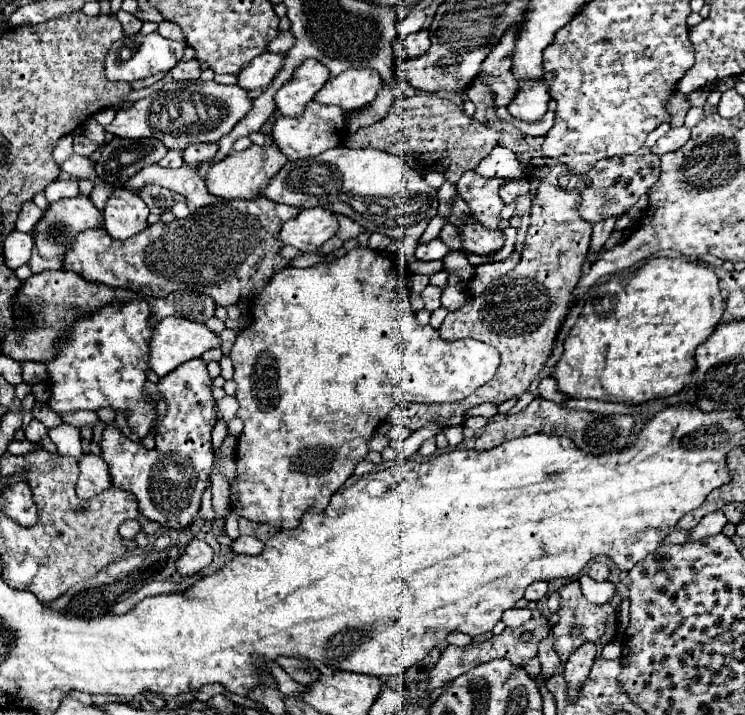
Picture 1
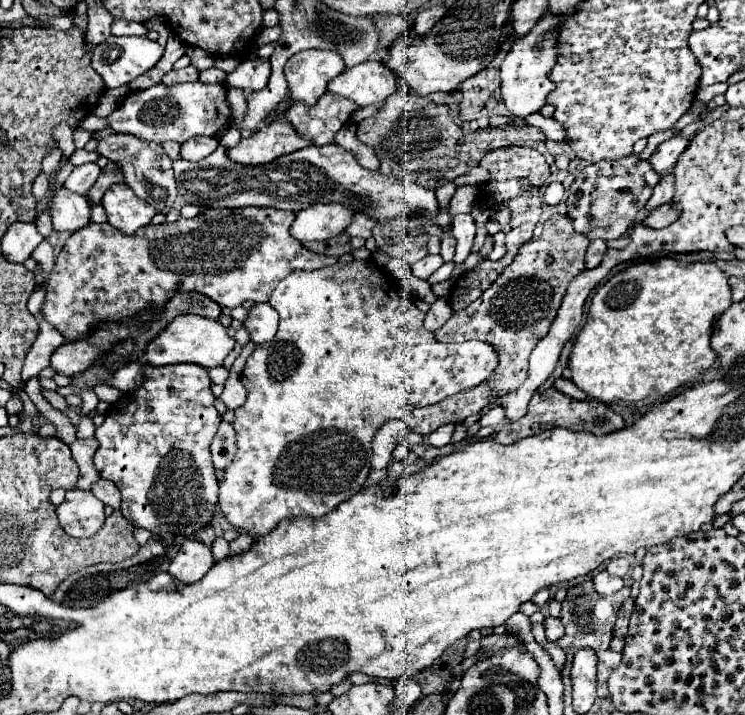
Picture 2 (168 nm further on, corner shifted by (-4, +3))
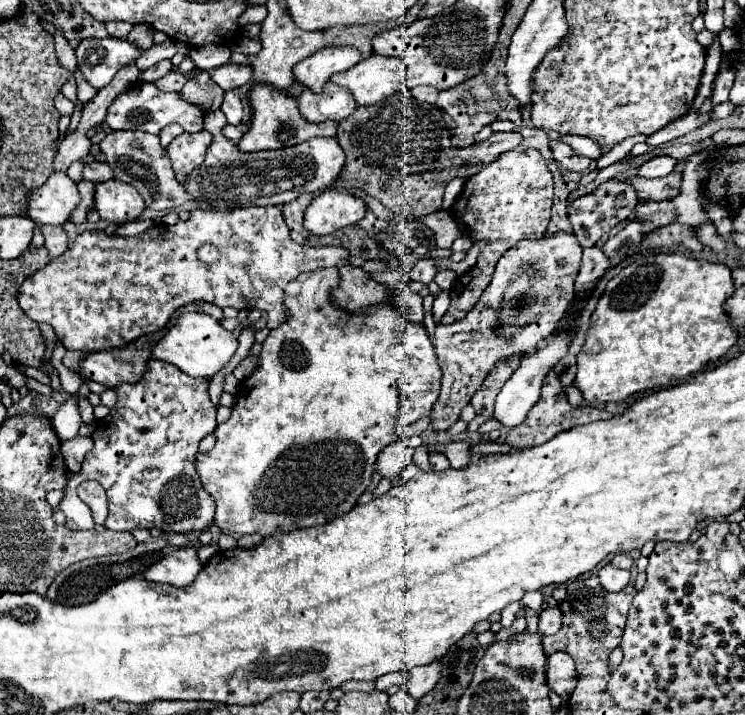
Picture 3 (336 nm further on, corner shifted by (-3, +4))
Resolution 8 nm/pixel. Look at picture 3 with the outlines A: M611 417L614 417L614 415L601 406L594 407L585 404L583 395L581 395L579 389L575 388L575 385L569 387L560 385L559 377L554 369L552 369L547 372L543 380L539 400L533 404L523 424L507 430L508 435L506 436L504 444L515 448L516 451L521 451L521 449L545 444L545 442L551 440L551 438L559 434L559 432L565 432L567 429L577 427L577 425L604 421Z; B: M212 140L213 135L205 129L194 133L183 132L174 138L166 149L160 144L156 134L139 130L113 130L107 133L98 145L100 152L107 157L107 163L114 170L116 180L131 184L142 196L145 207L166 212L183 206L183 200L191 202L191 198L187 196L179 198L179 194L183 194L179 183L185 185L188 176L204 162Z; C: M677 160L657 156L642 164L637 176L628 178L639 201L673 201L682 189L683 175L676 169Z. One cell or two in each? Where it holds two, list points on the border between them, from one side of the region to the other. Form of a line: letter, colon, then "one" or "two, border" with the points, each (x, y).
A: two, border (564, 387), (563, 391), (566, 399), (574, 407), (584, 404)
B: two, border (166, 149), (164, 152), (170, 162), (174, 177), (179, 182)
C: two, border (675, 169), (662, 177), (647, 178), (637, 175)

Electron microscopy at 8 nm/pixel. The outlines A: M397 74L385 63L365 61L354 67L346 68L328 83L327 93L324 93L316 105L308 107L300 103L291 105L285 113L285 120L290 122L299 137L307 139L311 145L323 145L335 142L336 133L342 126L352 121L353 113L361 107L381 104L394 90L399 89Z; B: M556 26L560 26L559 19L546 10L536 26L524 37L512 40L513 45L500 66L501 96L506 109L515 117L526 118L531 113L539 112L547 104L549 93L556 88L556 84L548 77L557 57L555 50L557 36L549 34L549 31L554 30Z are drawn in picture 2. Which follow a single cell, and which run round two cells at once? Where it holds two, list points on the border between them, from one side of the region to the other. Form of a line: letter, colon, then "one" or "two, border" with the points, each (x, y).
A: two, border (327, 92), (344, 96), (352, 100), (359, 107)
B: one

